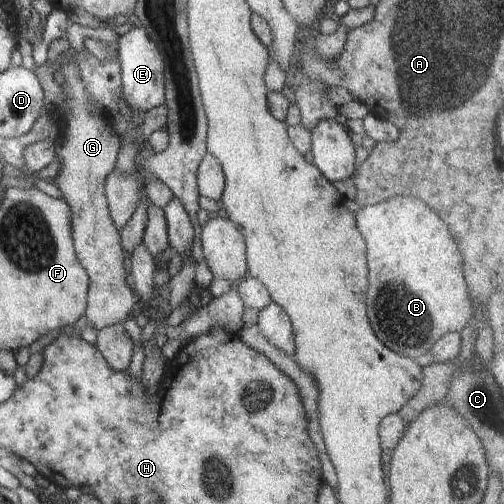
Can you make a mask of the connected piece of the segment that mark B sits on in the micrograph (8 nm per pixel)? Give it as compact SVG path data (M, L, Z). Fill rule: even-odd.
M398 196L378 205L366 205L355 214L356 229L368 248L366 308L376 337L383 346L417 360L447 333L458 332L473 322L473 303L464 278L464 260L446 224L418 198Z

